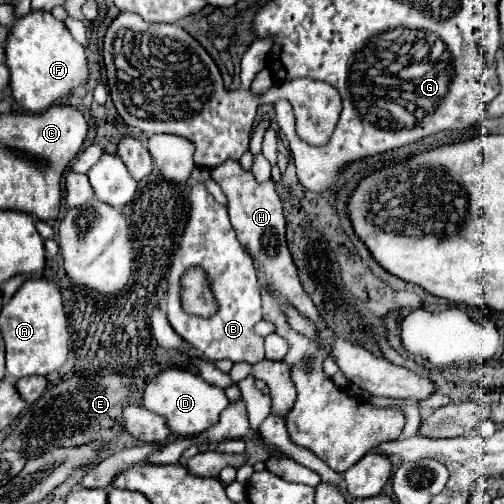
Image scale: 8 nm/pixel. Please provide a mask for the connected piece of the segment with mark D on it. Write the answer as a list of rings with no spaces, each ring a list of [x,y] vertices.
[[[166,369],[156,375],[144,389],[142,403],[146,409],[162,415],[168,419],[168,427],[176,435],[198,435],[198,431],[206,431],[214,423],[218,423],[220,413],[230,405],[228,397],[222,389],[208,385],[200,375],[190,373],[186,369]]]

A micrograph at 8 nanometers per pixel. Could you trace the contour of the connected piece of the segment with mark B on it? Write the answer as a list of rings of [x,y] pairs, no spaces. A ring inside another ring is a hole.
[[[194,183],[190,191],[190,217],[178,253],[174,255],[174,261],[170,265],[166,307],[168,307],[168,321],[174,327],[174,331],[210,361],[220,361],[220,359],[246,361],[246,363],[262,361],[264,337],[254,333],[254,325],[262,319],[260,285],[256,279],[252,259],[236,239],[226,207],[216,203],[202,183]],[[191,267],[202,267],[207,274],[214,297],[219,304],[219,311],[216,311],[212,317],[188,315],[182,309],[180,279],[184,271]]]

